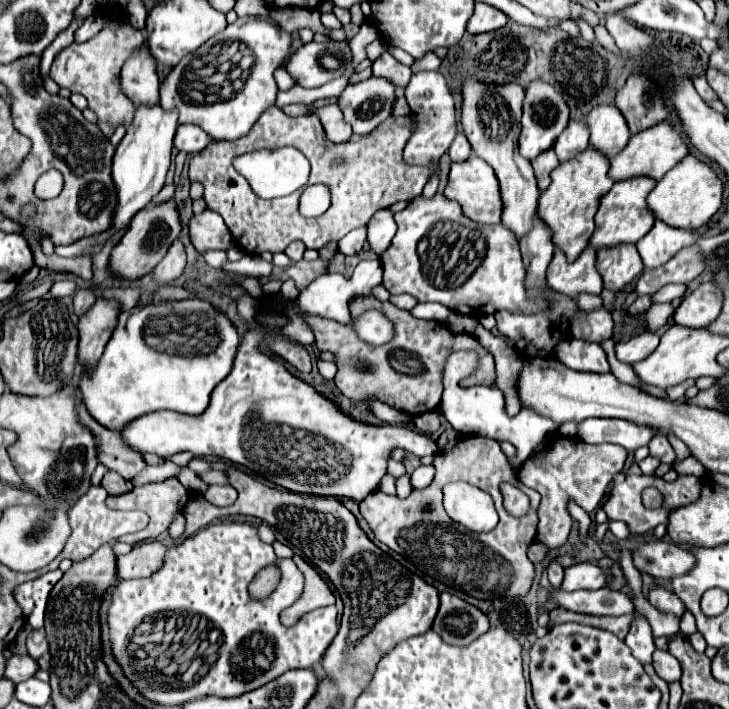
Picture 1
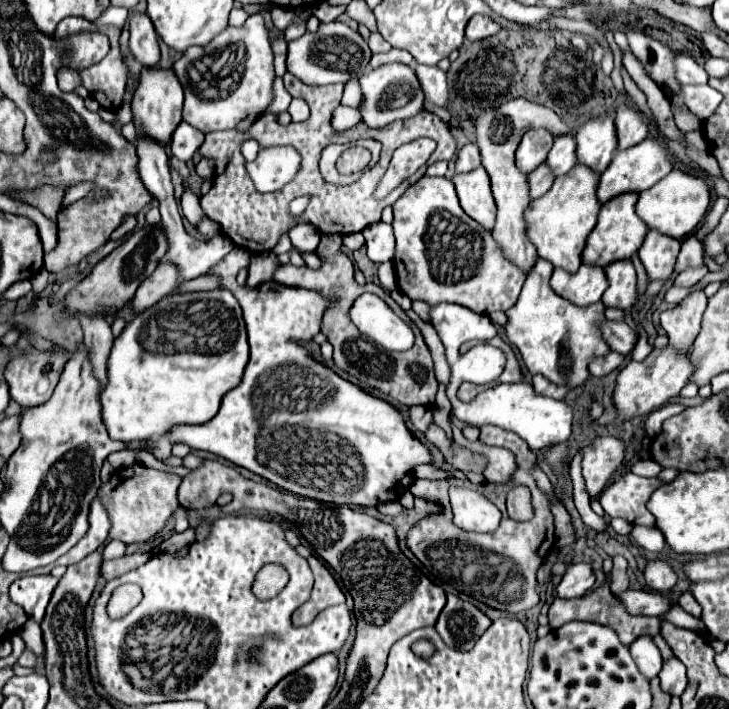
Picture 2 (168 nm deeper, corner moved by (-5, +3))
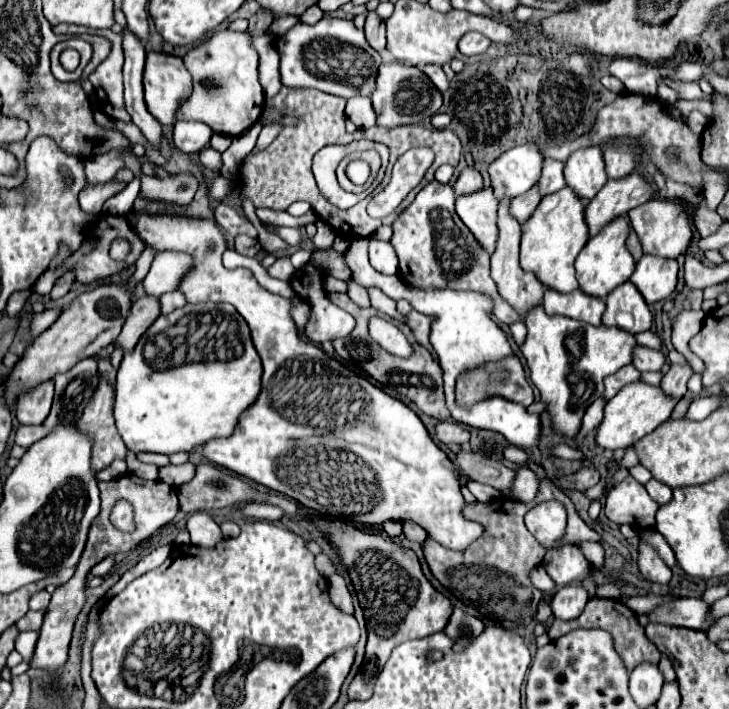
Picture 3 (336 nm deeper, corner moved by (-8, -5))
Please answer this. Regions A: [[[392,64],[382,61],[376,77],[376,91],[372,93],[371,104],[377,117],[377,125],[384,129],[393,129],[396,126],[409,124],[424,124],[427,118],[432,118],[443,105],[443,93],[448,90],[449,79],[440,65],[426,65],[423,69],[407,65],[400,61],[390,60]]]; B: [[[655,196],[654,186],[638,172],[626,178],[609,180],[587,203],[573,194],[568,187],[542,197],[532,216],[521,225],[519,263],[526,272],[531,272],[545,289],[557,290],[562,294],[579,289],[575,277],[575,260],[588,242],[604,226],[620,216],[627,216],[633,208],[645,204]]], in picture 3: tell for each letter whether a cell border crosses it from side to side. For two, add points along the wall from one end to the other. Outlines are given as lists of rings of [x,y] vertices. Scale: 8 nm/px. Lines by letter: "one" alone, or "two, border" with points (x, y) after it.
A: two, border (423, 69), (423, 73), (442, 93)
B: two, border (585, 203), (584, 218), (589, 237)

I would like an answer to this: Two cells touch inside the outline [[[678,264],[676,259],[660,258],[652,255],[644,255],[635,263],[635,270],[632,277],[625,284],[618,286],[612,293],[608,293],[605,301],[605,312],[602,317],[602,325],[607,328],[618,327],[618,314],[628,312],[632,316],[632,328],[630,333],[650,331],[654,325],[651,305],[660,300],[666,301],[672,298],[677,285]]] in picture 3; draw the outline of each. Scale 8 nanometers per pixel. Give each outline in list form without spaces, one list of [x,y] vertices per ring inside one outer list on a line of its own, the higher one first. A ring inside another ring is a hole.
[[[644,255],[635,263],[629,282],[636,286],[649,306],[672,298],[677,285],[676,259]]]
[[[632,282],[618,286],[612,293],[608,293],[605,301],[605,312],[602,317],[602,325],[607,328],[618,327],[618,314],[628,312],[632,316],[632,328],[630,333],[650,331],[654,325],[651,307],[644,301],[642,294],[638,292]]]

